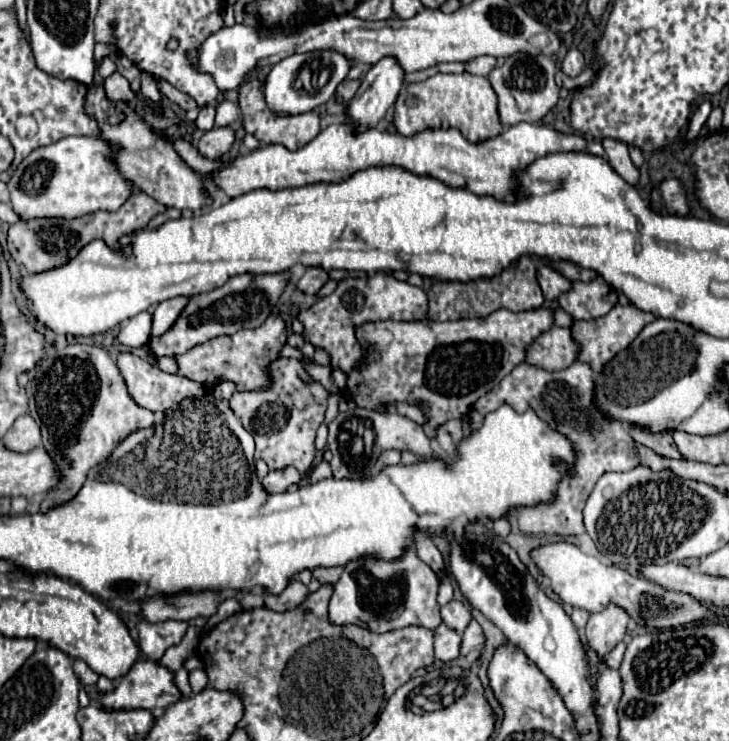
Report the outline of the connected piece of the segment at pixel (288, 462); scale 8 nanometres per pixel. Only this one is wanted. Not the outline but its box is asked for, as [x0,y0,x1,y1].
[229,359,329,473]

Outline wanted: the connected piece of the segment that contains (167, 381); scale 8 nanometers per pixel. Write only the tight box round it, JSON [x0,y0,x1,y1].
[117,351,205,411]

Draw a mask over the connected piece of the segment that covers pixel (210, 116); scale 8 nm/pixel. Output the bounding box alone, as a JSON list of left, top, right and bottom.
[195,105,215,131]

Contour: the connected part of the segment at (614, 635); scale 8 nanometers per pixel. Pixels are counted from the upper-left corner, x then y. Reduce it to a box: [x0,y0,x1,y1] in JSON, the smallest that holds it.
[585,605,629,665]

